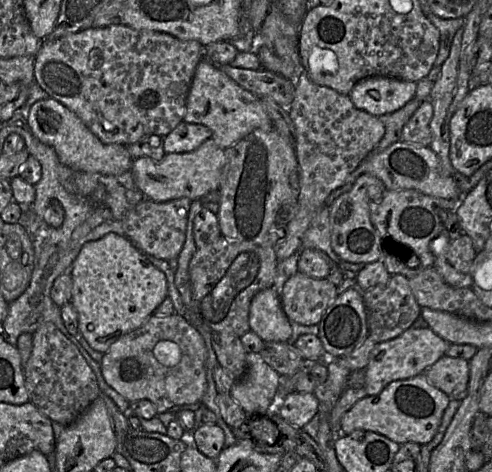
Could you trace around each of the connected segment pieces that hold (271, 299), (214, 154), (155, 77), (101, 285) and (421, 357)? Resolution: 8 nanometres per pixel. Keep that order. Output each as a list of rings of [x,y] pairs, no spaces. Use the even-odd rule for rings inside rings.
[[[273,286],[259,291],[252,298],[249,325],[250,330],[264,342],[289,342],[292,334],[291,323]]]
[[[211,138],[193,151],[168,153],[161,160],[154,160],[146,156],[135,158],[130,171],[137,187],[146,198],[154,202],[166,202],[182,197],[194,201],[211,191],[219,190],[224,164],[224,149]]]
[[[124,24],[88,27],[55,40],[44,39],[34,60],[35,82],[72,110],[104,144],[128,145],[150,135],[167,136],[184,121],[186,100],[205,46],[168,33],[137,30]]]
[[[116,233],[83,244],[69,272],[79,331],[102,354],[117,339],[141,327],[168,295],[165,274],[126,236]]]
[[[412,326],[391,340],[377,343],[365,368],[364,389],[368,396],[375,396],[391,382],[412,378],[432,366],[445,355],[450,343],[438,336],[430,327],[415,329]]]

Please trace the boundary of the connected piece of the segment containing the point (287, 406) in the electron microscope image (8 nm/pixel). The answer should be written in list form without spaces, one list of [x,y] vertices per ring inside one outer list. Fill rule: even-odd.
[[[290,392],[276,405],[278,415],[295,426],[302,428],[319,410],[319,401],[314,393]]]

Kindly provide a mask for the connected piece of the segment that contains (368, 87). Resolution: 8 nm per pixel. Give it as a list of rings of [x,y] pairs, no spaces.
[[[374,76],[359,81],[348,95],[356,108],[381,117],[402,108],[415,97],[417,83]]]

